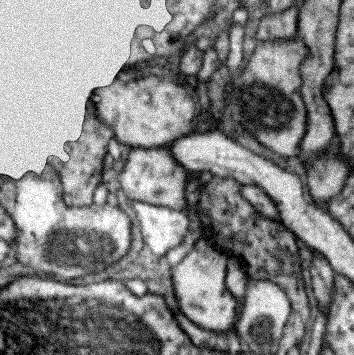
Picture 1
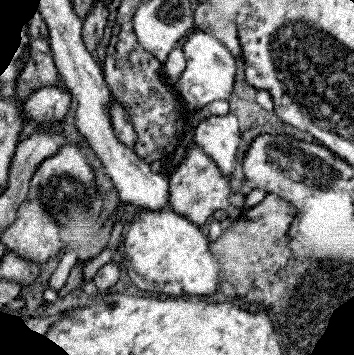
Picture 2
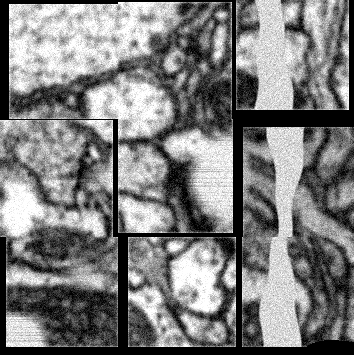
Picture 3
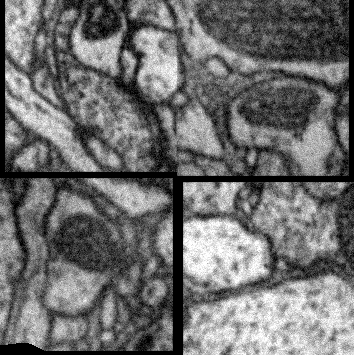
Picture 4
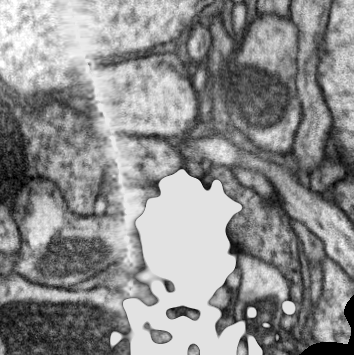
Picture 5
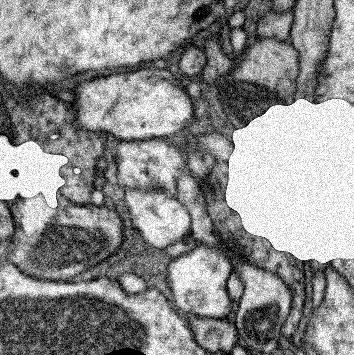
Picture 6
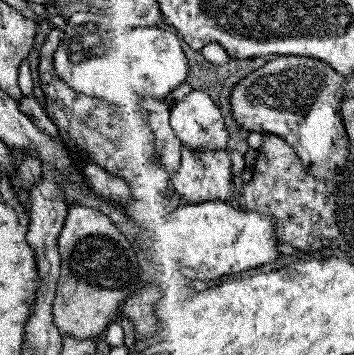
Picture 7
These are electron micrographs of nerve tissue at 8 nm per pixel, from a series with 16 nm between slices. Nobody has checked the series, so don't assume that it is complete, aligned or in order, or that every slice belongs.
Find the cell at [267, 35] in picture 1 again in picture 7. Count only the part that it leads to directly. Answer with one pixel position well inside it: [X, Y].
[74, 354]

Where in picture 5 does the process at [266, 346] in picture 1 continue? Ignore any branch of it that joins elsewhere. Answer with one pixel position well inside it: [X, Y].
[264, 296]

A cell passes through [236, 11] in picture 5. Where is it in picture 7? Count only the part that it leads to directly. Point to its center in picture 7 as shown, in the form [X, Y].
[113, 338]

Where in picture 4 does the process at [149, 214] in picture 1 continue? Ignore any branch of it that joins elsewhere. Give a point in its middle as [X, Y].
[191, 128]

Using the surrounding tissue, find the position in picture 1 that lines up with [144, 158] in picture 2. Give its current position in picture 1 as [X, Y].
[222, 178]

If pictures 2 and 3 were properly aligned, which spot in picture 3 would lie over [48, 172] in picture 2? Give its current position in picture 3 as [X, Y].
[316, 133]

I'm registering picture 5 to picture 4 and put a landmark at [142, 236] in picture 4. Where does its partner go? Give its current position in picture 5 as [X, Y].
[209, 114]

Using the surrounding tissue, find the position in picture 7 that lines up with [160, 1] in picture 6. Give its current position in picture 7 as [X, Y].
[206, 350]

